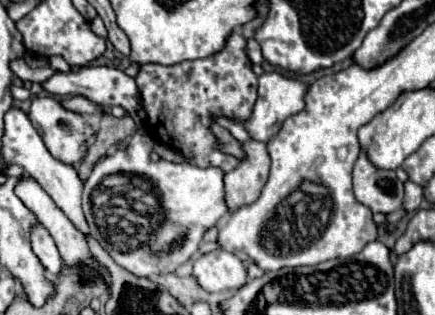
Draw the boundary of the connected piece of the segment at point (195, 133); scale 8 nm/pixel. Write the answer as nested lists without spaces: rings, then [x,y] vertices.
[[[233,31],[227,37],[225,47],[205,59],[181,61],[177,65],[139,65],[135,81],[147,111],[147,131],[177,147],[193,165],[215,165],[223,171],[231,171],[239,163],[235,157],[217,151],[217,139],[213,137],[209,125],[213,123],[215,115],[237,117],[243,121],[253,111],[257,99],[257,75],[251,71],[251,63],[245,55],[245,43],[247,39]]]

